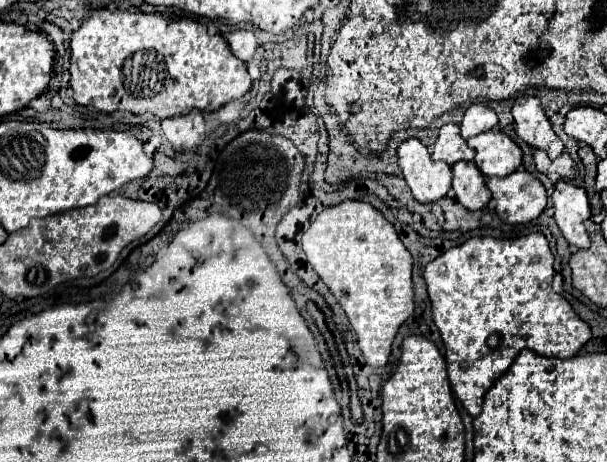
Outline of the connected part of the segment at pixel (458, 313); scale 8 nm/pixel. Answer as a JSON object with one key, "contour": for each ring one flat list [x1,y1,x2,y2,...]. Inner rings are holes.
{"contour":[[533,232,511,240,491,236,471,238,465,244,443,252,427,264,425,282,433,306,433,320,445,342,449,382,455,396,471,416,477,416,481,412,485,392,513,364,515,356,521,350,527,348,541,356,571,358,591,338,591,328,573,312,571,304,559,294,555,294,551,290,551,284,547,284,547,278,553,276,553,254,549,250,547,238,541,232],[491,334,499,334,497,348,487,346,487,338]]}

